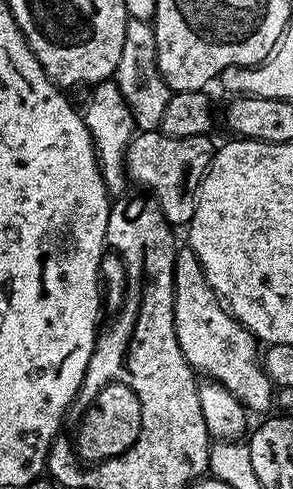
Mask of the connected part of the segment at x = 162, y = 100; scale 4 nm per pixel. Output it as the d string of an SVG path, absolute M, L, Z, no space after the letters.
M134 17L128 19L126 38L123 41L114 82L131 111L135 128L139 132L159 130L172 92L157 67L157 37L147 20Z

